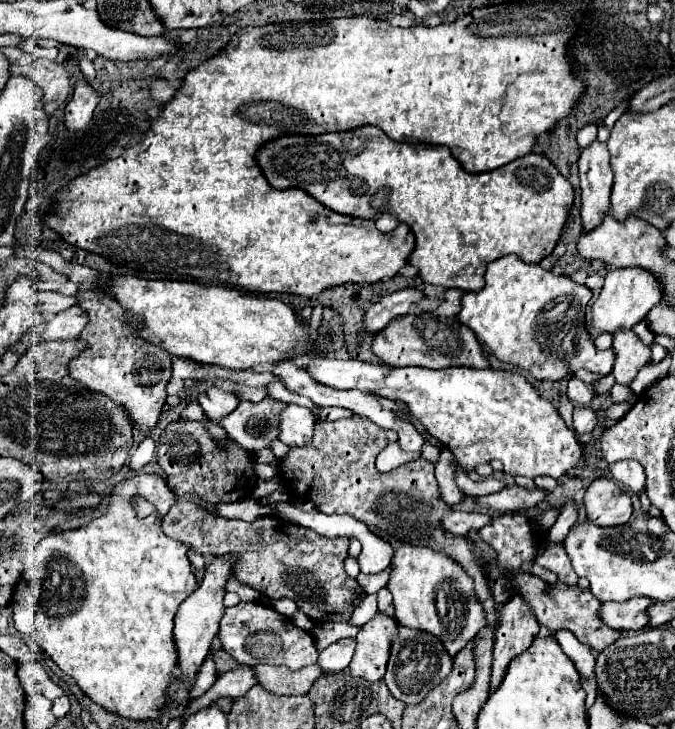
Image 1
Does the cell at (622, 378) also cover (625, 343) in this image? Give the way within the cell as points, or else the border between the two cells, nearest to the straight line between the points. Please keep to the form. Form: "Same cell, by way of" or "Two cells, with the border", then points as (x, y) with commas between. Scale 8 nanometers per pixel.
Same cell, by way of (622, 361)

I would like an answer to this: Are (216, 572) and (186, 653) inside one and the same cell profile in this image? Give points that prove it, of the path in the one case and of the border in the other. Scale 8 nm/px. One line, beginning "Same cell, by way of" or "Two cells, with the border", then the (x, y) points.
Same cell, by way of (215, 585)

